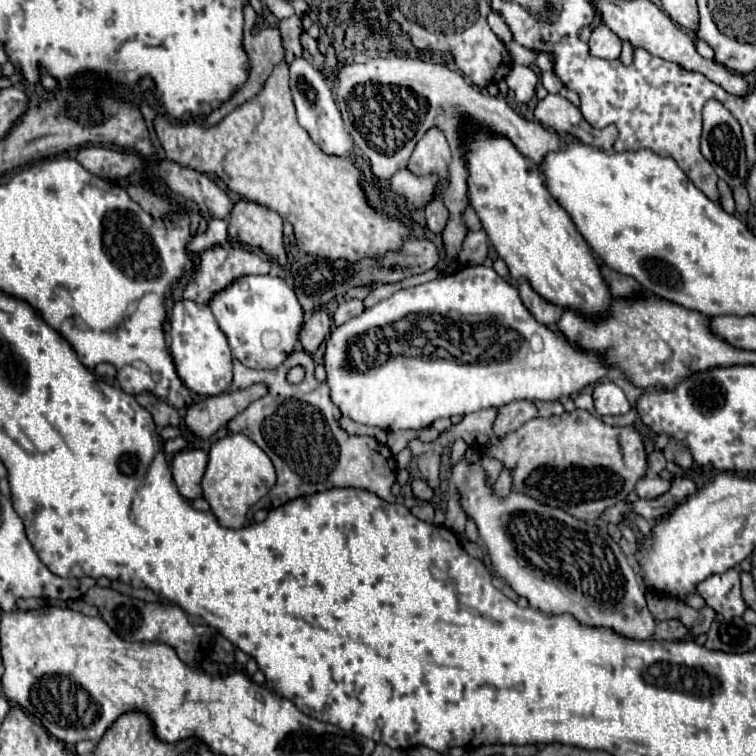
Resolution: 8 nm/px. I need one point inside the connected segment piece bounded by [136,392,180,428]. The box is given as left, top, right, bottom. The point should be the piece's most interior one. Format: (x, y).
(164, 415)

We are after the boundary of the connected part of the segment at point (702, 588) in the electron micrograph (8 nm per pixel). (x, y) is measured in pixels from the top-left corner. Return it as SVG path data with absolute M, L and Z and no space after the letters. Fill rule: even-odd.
M734 568L706 578L702 584L698 584L698 594L726 620L742 616L746 610L740 594L740 574Z

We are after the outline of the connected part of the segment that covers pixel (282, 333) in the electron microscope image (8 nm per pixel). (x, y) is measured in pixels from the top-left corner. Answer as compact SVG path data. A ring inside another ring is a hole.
M240 276L208 302L220 330L228 338L232 356L256 370L278 368L294 350L304 322L294 290L278 276Z

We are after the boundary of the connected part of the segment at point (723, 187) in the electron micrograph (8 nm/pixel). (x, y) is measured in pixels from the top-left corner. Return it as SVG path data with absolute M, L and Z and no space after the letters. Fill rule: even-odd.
M719 180L718 181L718 189L721 194L721 206L724 208L726 212L729 214L734 214L735 212L735 201L733 198L733 194L731 191L731 188L724 182L724 180Z

